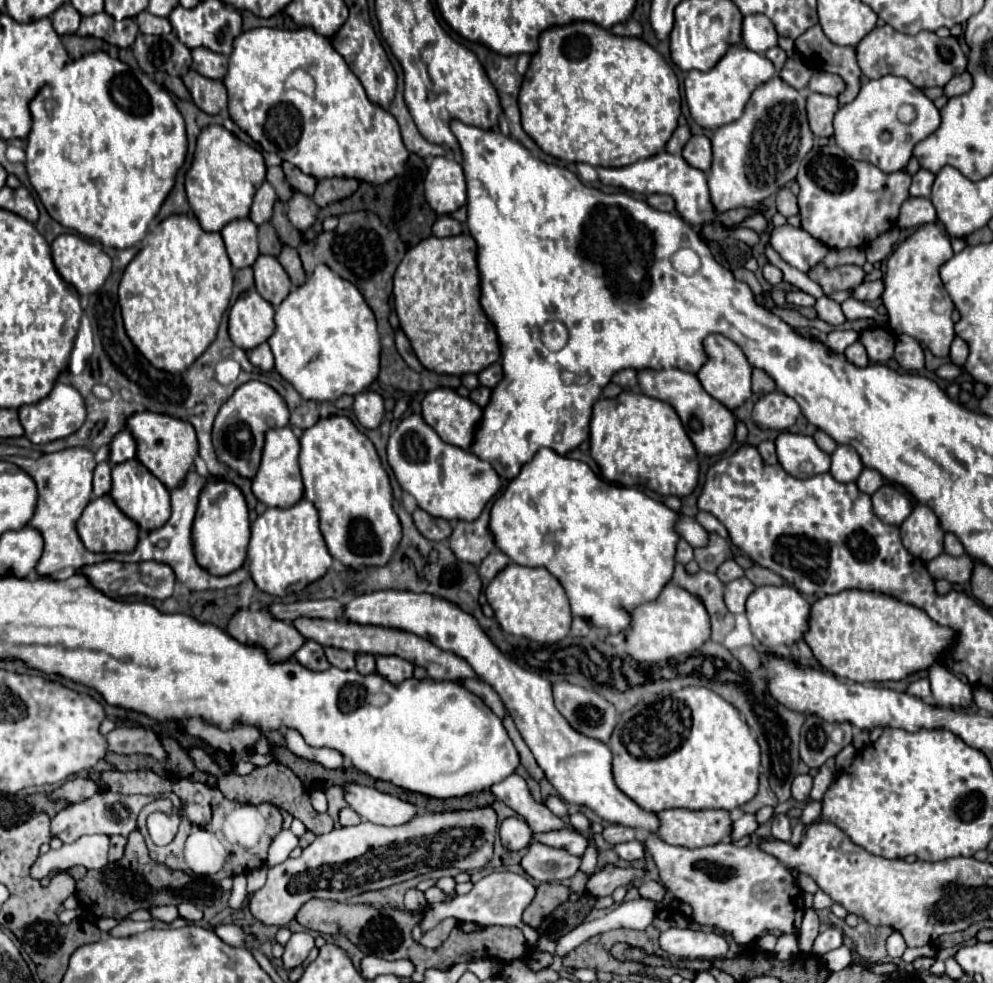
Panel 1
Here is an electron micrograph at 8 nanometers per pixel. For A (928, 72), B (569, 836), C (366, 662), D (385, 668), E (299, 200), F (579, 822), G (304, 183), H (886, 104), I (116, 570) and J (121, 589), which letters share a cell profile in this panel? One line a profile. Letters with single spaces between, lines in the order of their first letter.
A
B
C
D
E
F
G
H
I J

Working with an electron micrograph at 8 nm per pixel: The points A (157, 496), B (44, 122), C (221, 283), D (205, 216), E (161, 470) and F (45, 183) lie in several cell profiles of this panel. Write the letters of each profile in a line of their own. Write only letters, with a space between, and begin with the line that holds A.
A
B F
C
D
E

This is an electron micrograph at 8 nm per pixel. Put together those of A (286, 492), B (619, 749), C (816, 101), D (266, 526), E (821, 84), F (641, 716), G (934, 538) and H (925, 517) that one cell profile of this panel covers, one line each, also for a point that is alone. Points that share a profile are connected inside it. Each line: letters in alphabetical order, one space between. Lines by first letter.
A
B F
C
D
E
G H

